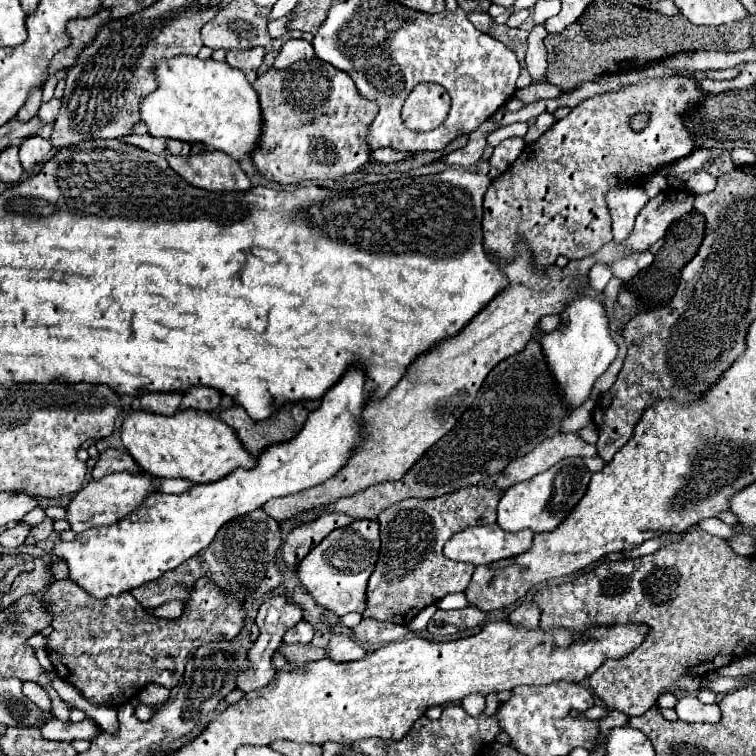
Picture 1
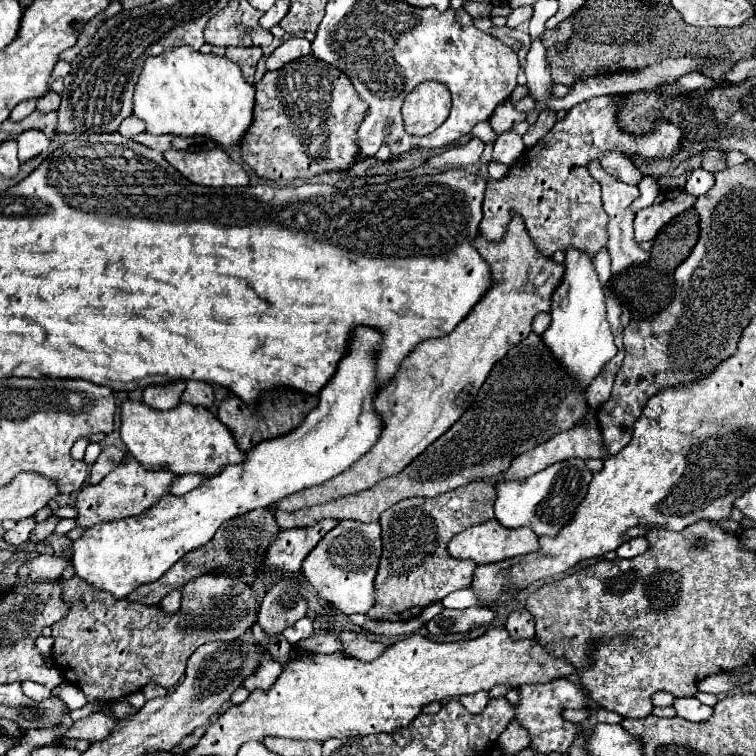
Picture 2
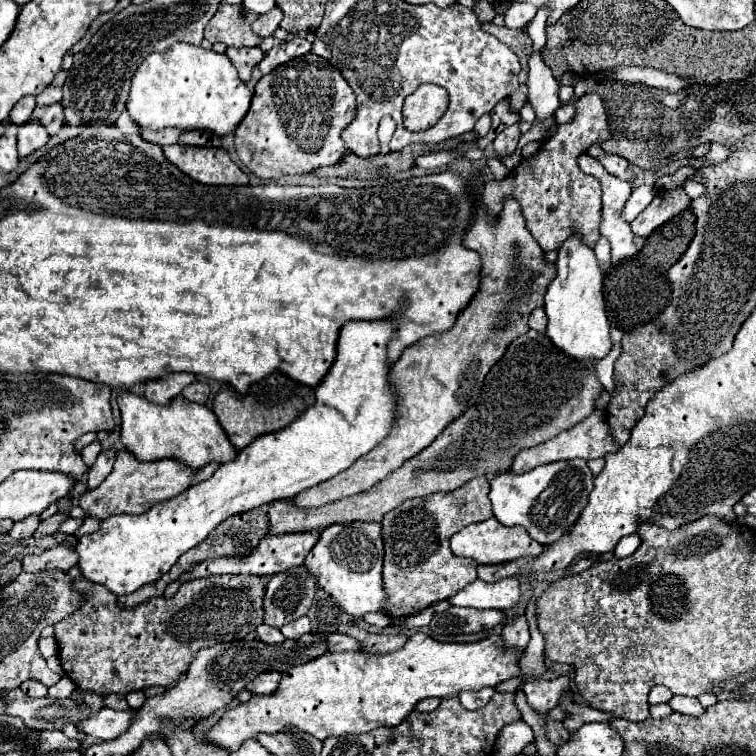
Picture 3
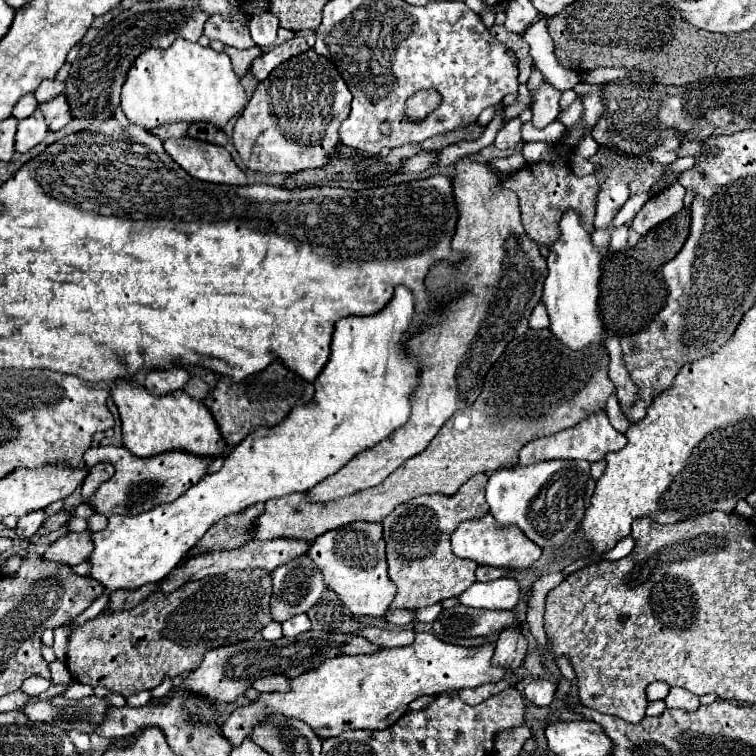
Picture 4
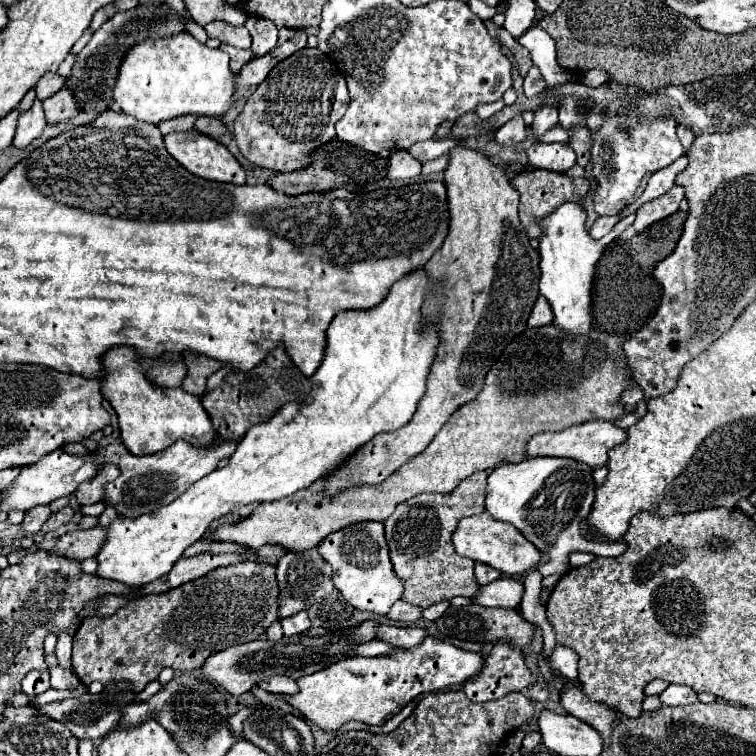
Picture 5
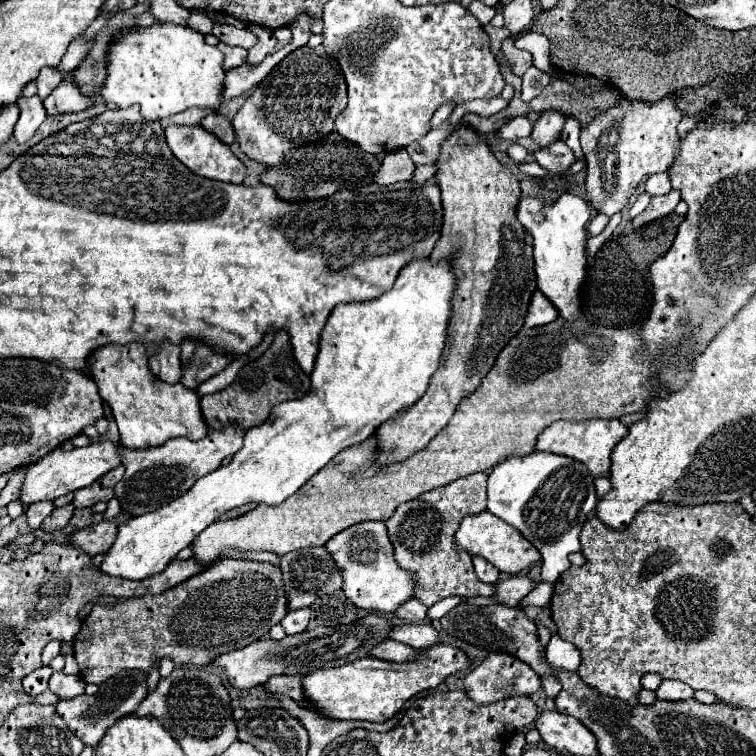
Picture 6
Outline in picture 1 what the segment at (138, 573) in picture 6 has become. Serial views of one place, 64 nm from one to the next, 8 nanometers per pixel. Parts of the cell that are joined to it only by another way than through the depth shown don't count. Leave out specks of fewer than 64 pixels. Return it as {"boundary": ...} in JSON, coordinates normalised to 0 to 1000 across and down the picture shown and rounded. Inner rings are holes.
{"boundary":[[[463,487],[452,503],[426,524],[423,540],[407,548],[399,571],[384,585],[352,593],[341,603],[339,619],[315,619],[288,638],[259,640],[241,653],[204,651],[164,688],[148,696],[119,698],[95,717],[74,717],[69,733],[90,746],[90,765],[130,794],[156,788],[212,765],[217,757],[230,754],[272,725],[302,688],[347,672],[360,659],[384,656],[439,632],[476,587],[481,505],[481,492]]]}

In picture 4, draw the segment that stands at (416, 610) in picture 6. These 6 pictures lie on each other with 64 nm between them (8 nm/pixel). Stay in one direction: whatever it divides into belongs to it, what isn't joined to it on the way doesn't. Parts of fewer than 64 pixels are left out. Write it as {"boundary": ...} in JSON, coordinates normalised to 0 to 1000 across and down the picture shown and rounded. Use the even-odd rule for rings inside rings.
{"boundary":[[[513,807],[511,820],[524,828],[537,828],[548,820],[548,807]]]}

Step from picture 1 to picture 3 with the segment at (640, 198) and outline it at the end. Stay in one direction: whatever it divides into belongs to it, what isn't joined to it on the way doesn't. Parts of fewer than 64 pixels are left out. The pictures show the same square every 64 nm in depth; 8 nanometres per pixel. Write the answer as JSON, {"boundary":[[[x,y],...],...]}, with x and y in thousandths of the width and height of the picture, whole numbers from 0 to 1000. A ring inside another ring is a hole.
{"boundary":[[[807,238],[794,241],[796,243],[796,312],[804,315],[810,325],[810,347],[820,349],[823,344],[839,341],[844,336],[844,328],[839,323],[839,310],[833,304],[833,296],[823,291],[823,275],[828,265],[836,257],[836,243],[828,243],[825,238]]]}

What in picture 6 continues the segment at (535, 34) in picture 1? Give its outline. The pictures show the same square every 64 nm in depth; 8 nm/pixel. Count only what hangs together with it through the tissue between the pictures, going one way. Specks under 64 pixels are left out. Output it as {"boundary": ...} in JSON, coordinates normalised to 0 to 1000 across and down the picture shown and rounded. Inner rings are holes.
{"boundary":[[[722,146],[714,151],[714,156],[706,161],[706,169],[704,169],[704,185],[720,196],[720,193],[728,193],[730,188],[738,185],[741,175],[743,175],[743,167],[746,167],[746,151],[738,148],[738,146]]]}

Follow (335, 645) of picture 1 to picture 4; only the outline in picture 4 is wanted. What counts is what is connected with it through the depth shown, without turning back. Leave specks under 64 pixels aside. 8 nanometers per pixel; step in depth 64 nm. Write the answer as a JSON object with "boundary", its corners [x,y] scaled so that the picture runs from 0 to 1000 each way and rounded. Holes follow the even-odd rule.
{"boundary":[[[476,831],[471,833],[479,844],[487,849],[503,854],[503,857],[526,857],[540,854],[548,849],[548,836],[542,831],[534,833],[503,833],[503,831]]]}

